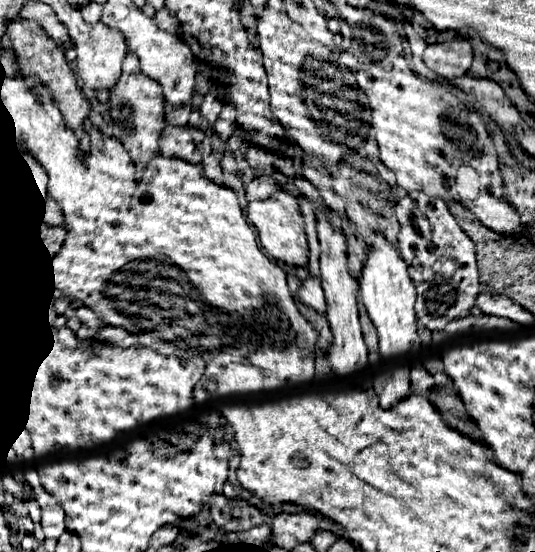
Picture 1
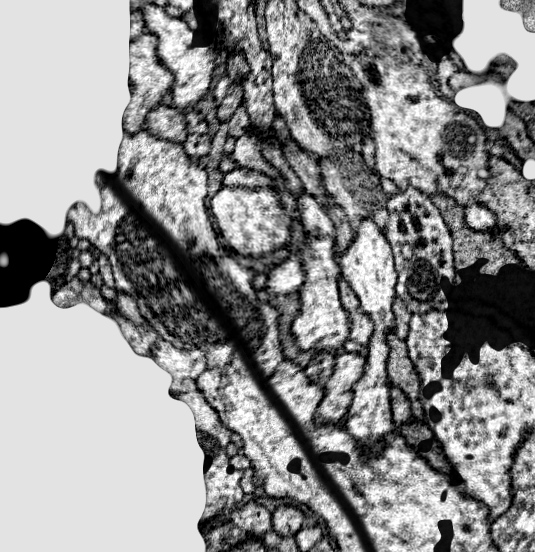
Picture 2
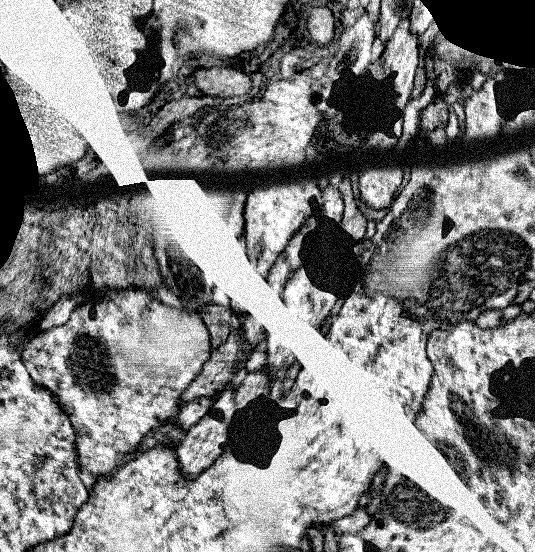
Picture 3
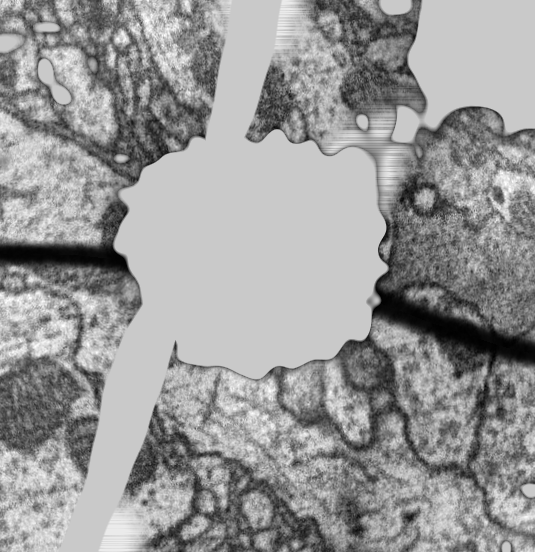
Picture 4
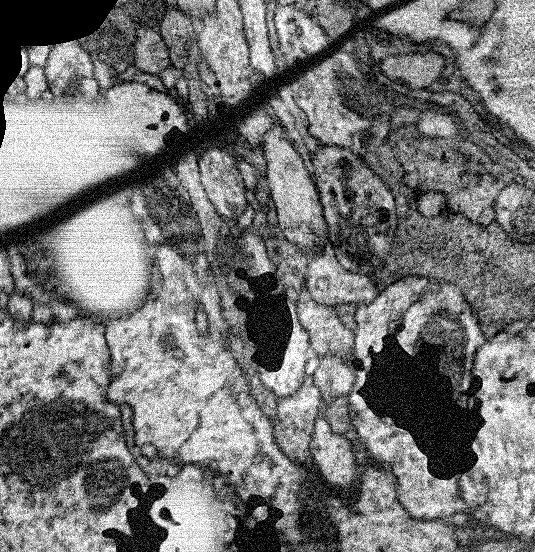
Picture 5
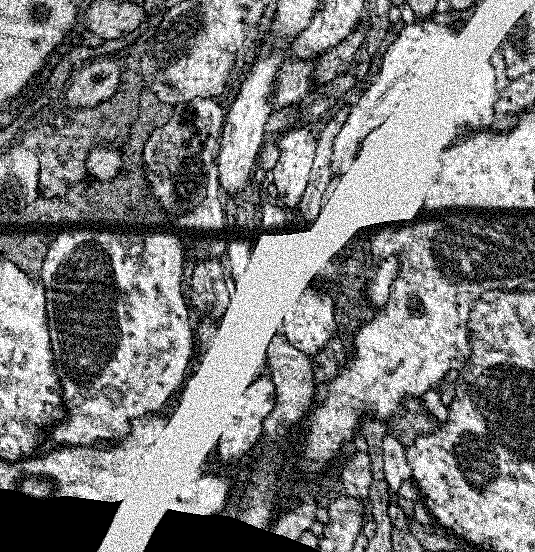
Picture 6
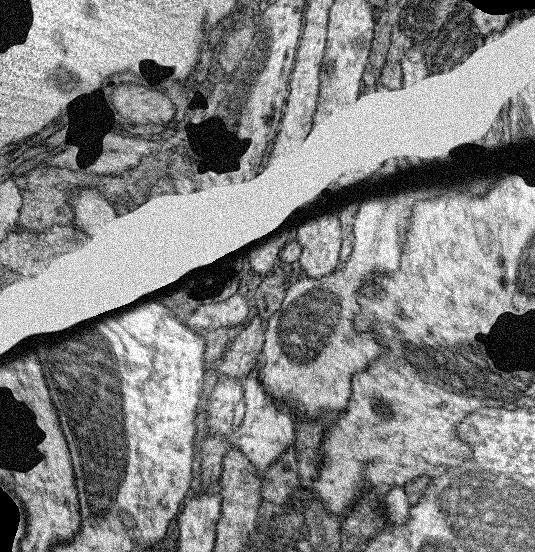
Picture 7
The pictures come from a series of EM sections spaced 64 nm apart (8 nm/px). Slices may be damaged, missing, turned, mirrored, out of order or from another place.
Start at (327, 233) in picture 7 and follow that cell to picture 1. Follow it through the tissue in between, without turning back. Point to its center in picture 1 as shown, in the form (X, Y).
(279, 223)

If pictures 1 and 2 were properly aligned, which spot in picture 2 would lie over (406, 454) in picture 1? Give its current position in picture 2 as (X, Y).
(366, 481)

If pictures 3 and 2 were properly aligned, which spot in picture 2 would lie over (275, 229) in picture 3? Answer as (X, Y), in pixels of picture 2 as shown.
(370, 280)

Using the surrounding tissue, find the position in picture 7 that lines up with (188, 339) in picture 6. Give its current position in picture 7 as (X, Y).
(187, 461)

